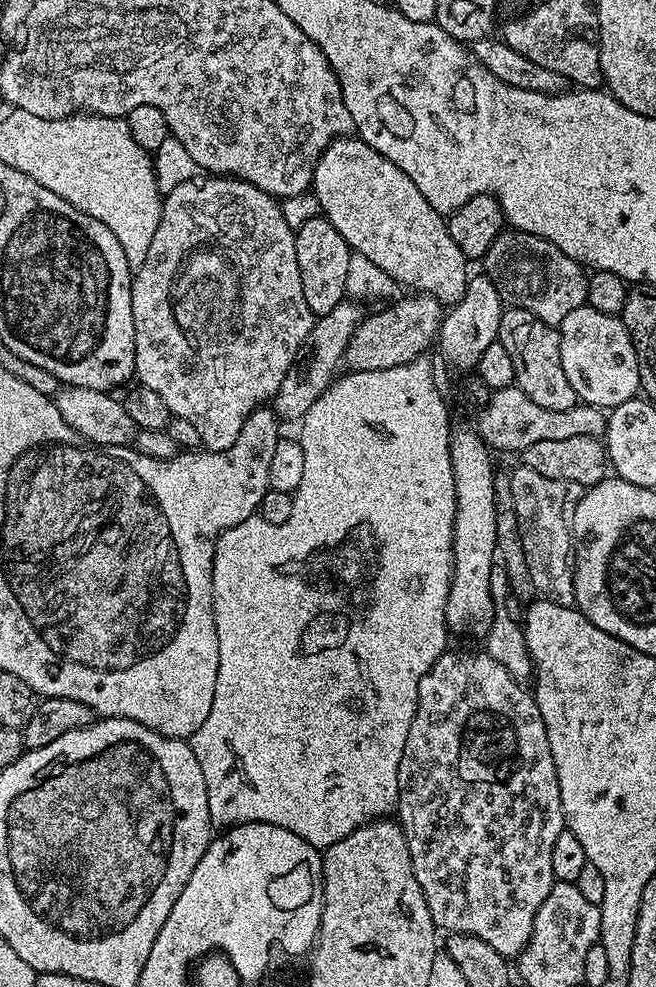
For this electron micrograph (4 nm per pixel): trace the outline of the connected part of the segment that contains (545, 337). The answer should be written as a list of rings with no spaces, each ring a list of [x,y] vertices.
[[[505,307],[500,313],[498,342],[506,346],[514,361],[515,387],[521,388],[530,402],[538,402],[545,410],[570,410],[578,403],[574,386],[570,386],[566,370],[562,370],[560,333],[553,325],[542,322],[530,310]]]

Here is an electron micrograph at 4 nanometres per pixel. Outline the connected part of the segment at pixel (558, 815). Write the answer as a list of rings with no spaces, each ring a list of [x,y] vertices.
[[[445,650],[438,657],[418,686],[418,706],[414,710],[414,722],[410,722],[410,734],[406,734],[406,750],[402,750],[402,762],[398,762],[400,798],[396,802],[395,811],[400,812],[398,823],[410,850],[414,878],[418,878],[418,886],[422,886],[430,918],[437,929],[444,931],[445,928],[445,933],[448,934],[474,934],[474,938],[482,938],[482,942],[494,946],[494,950],[498,950],[498,954],[505,958],[516,958],[528,944],[530,934],[534,930],[534,914],[538,914],[538,906],[546,902],[546,894],[550,894],[552,889],[554,877],[550,866],[550,853],[554,850],[558,834],[566,828],[562,798],[558,790],[558,774],[554,770],[554,754],[550,754],[546,722],[542,722],[535,695],[529,689],[527,692],[524,689],[527,687],[514,679],[506,670],[506,666],[498,666],[498,662],[494,662],[494,658],[490,658],[487,651],[452,651]]]

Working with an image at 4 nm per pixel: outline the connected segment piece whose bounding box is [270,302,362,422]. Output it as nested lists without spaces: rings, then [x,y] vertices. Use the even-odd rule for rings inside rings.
[[[345,302],[334,306],[330,314],[319,317],[313,323],[310,334],[306,334],[306,342],[302,342],[286,378],[282,378],[282,386],[278,386],[278,390],[272,395],[270,407],[277,420],[303,421],[306,410],[310,410],[310,406],[314,406],[314,402],[318,402],[318,398],[332,385],[332,381],[337,379],[344,362],[346,346],[362,319],[360,308],[359,303]]]

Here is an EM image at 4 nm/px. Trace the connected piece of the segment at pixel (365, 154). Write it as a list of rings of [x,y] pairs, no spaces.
[[[351,135],[334,141],[318,158],[316,169],[312,171],[311,191],[320,204],[320,212],[332,223],[334,230],[338,230],[338,234],[342,234],[342,238],[346,238],[348,247],[352,249],[353,253],[362,258],[370,258],[370,262],[374,262],[374,266],[378,266],[378,270],[386,270],[386,274],[390,274],[390,278],[395,280],[397,285],[404,287],[405,284],[413,293],[433,296],[445,306],[457,304],[464,297],[470,279],[470,271],[468,272],[470,261],[467,256],[462,254],[462,250],[458,250],[454,238],[450,238],[447,219],[441,212],[434,210],[434,206],[430,206],[430,202],[426,202],[426,198],[422,198],[422,190],[418,190],[418,186],[414,186],[414,182],[410,182],[410,178],[406,178],[406,174],[402,174],[402,170],[398,170],[398,166],[394,166],[394,162],[390,162],[390,158],[382,158],[382,154],[378,154],[378,150],[371,148],[365,140]]]

